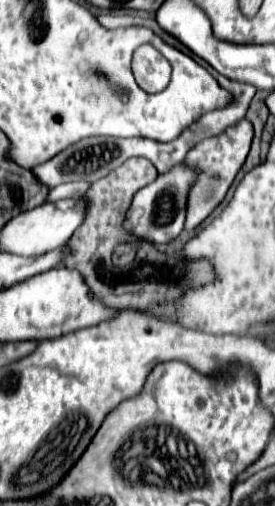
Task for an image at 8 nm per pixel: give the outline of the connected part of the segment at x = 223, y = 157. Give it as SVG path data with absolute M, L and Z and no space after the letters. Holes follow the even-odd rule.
M243 118L239 120L237 124L229 126L223 134L219 136L211 136L207 140L201 140L199 144L195 144L185 162L187 164L195 164L199 166L201 174L199 174L199 180L197 184L191 188L191 194L189 194L189 206L187 206L187 222L185 222L185 230L193 230L197 228L211 212L213 208L225 198L229 186L233 184L237 172L241 170L247 154L249 154L249 148L251 148L251 140L253 140L253 124ZM231 156L233 156L233 180L231 180Z

